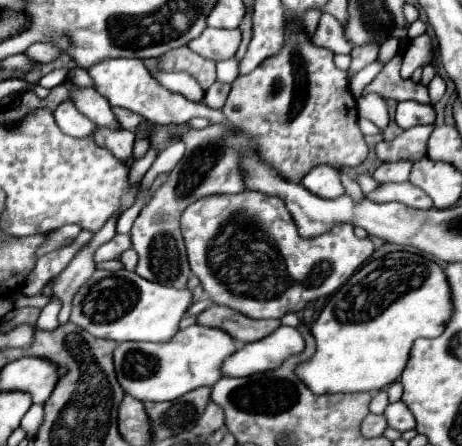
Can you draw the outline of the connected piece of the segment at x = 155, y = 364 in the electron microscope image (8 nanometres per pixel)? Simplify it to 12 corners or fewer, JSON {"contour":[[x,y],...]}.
{"contour":[[217,328],[169,342],[121,342],[125,394],[175,400],[221,378],[239,348]]}

